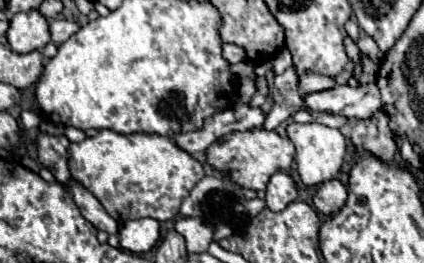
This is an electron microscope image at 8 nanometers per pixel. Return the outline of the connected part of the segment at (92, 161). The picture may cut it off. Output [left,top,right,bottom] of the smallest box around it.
[68,129,204,223]

